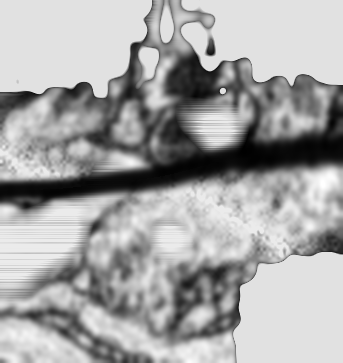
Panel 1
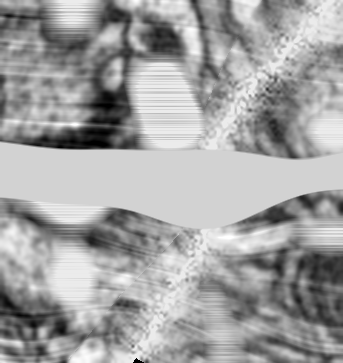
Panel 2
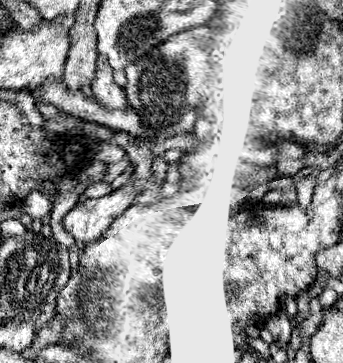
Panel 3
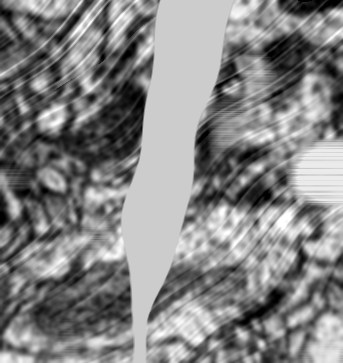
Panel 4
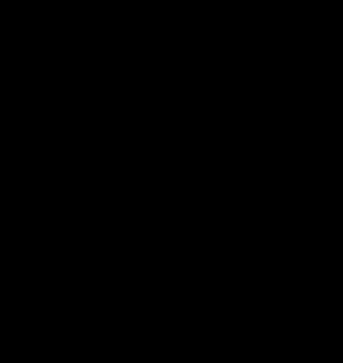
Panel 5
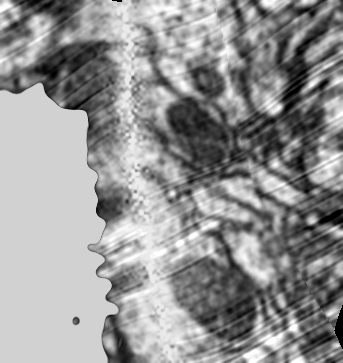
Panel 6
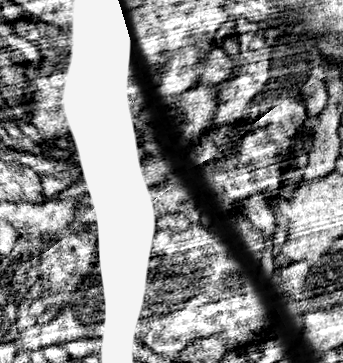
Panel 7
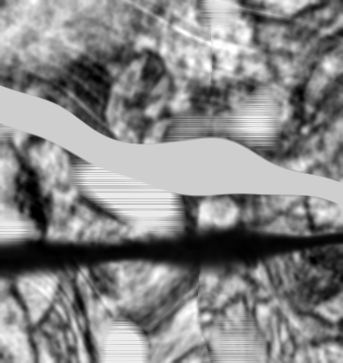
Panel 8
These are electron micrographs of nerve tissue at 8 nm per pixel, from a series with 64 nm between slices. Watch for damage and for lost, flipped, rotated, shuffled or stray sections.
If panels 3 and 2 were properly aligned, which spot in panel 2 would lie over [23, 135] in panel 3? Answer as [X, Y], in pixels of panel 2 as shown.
[318, 87]

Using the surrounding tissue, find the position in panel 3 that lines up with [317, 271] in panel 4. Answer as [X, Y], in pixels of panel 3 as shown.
[326, 275]

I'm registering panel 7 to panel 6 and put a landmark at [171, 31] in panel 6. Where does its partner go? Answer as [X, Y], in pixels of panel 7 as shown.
[204, 23]

